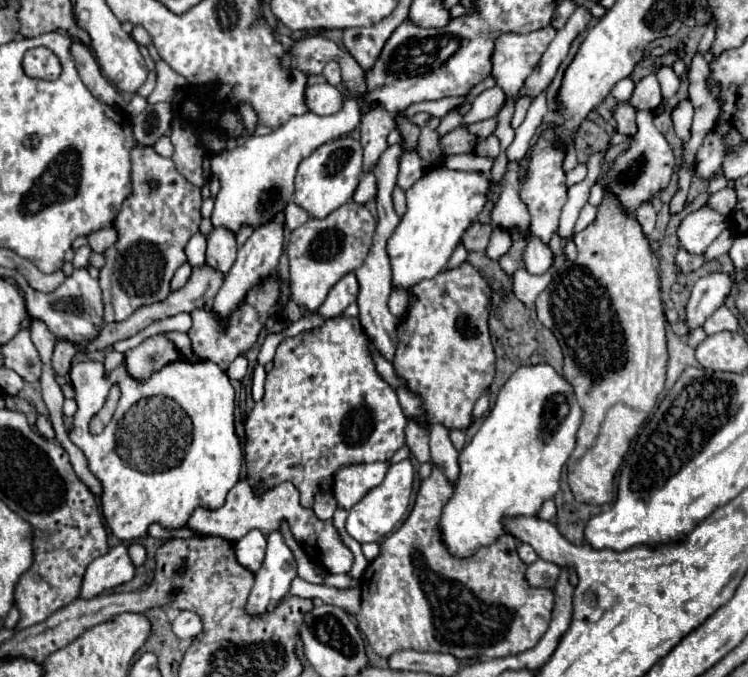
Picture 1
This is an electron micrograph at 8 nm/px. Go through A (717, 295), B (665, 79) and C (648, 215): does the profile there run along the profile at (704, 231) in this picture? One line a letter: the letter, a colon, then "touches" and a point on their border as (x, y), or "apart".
A: apart
B: apart
C: apart

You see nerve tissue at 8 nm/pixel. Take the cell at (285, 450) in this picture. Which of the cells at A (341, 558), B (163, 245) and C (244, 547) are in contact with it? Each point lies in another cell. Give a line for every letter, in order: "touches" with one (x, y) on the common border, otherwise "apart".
A: touches (277, 486)
B: apart
C: apart

